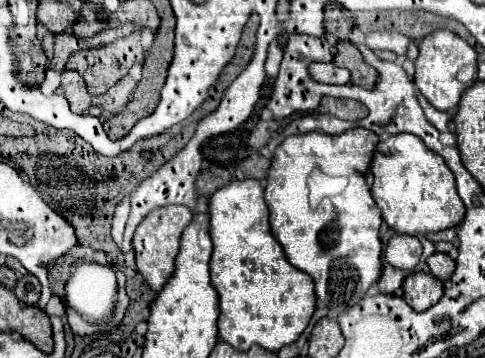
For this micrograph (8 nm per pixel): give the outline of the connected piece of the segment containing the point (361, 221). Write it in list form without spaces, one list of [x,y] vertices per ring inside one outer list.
[[[356,127],[356,129],[350,129],[342,135],[306,133],[306,135],[288,137],[284,143],[280,143],[276,153],[274,153],[270,171],[268,171],[268,183],[264,189],[264,199],[266,199],[266,205],[270,209],[272,233],[280,241],[288,261],[296,269],[308,273],[314,279],[316,297],[326,307],[340,308],[343,303],[344,309],[348,309],[348,307],[356,305],[366,295],[368,287],[380,279],[382,213],[370,195],[370,189],[364,181],[364,175],[358,173],[350,165],[354,155],[352,155],[352,151],[346,149],[344,139],[378,139],[378,135],[368,131],[368,129]]]

